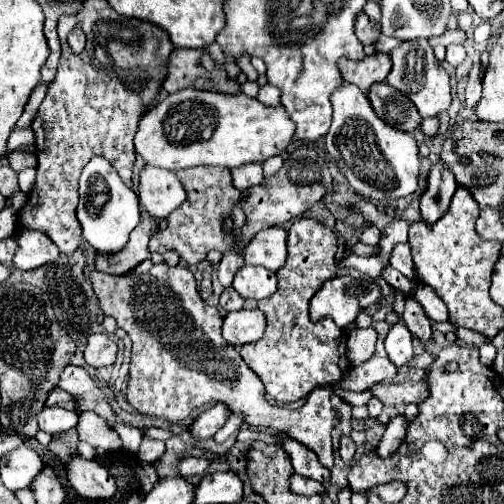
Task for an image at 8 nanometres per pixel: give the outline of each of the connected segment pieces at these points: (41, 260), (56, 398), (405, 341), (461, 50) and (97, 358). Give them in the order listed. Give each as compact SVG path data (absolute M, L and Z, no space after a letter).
M25 229L17 237L19 247L13 257L13 265L17 269L37 269L45 263L53 263L59 259L59 249L47 235Z
M55 387L55 389L49 393L49 397L47 397L47 405L49 405L49 407L63 407L63 409L75 411L77 401L73 401L73 395L69 395L69 393L65 393L63 389Z
M405 325L391 327L391 331L385 337L385 351L387 351L389 361L397 367L403 367L411 359L411 355L413 355L411 333Z
M449 45L447 47L447 55L445 55L445 61L453 67L457 67L459 63L463 63L465 59L465 47L463 45Z
M97 333L91 335L85 347L85 361L87 365L99 369L99 367L107 367L113 365L117 357L117 345L115 341L111 341L105 333Z

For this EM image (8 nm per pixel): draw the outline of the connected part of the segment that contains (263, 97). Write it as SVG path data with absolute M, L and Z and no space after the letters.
M265 83L265 85L259 89L257 99L259 99L261 103L265 103L265 105L273 105L273 107L277 107L277 105L281 105L281 91L279 91L277 87Z

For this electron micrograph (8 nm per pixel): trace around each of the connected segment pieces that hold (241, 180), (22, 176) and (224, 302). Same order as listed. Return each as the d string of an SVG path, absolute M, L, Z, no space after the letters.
M261 163L241 165L237 169L231 169L231 175L233 175L233 185L237 185L237 189L249 189L249 187L261 183L265 177Z
M35 169L21 171L19 173L19 187L21 187L21 191L29 193L33 189L33 185L35 185Z
M227 287L223 293L221 293L221 297L219 297L219 305L229 313L229 311L239 311L239 309L243 309L243 303L245 303L245 299L233 289L233 287Z

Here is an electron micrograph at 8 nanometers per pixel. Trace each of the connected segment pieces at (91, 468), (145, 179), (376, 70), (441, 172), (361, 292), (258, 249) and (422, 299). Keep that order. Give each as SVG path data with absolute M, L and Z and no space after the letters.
M73 455L65 461L65 477L69 487L87 499L107 499L117 491L109 471L95 459L83 459L81 455Z
M145 165L141 169L137 195L141 205L155 217L165 219L185 201L185 189L177 175L167 169Z
M375 53L371 57L365 57L363 61L339 61L339 71L343 81L357 85L363 93L369 91L373 83L385 81L385 77L391 71L391 59L387 53Z
M437 161L429 171L429 185L421 197L421 215L423 221L437 223L449 209L451 197L457 189L457 181L449 169L445 169L443 161Z
M343 275L323 283L323 287L311 299L311 319L331 317L337 327L347 329L361 311L381 301L381 287L375 281Z
M281 227L263 229L247 245L243 259L249 265L263 265L269 271L279 271L287 261L287 231Z
M419 283L419 287L415 289L415 295L413 295L421 307L425 309L425 313L433 319L433 321L447 321L447 307L445 303L435 295L435 291L429 287L429 285L423 285Z

